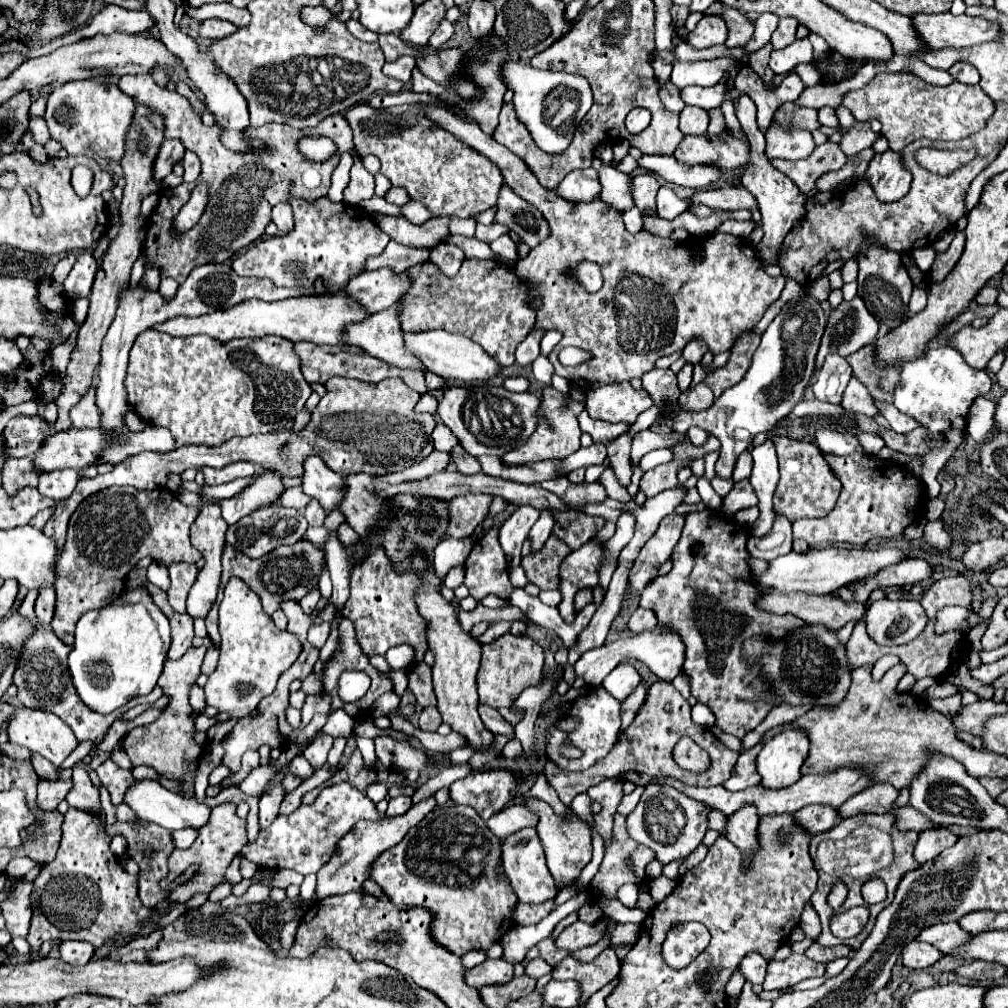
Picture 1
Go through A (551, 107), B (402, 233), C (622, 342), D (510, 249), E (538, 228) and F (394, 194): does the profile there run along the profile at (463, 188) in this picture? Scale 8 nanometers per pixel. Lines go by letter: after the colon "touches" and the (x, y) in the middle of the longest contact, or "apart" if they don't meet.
A: apart
B: touches (440, 216)
C: touches (462, 141)
D: apart
E: touches (497, 194)
F: touches (405, 188)

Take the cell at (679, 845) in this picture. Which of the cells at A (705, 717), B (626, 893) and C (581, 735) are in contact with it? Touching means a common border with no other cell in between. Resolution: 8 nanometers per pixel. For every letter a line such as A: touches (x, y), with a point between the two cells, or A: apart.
A: apart
B: apart
C: apart

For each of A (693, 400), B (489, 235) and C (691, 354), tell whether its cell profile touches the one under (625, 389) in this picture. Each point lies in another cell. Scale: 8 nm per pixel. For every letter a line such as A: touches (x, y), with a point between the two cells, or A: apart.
A: apart
B: apart
C: apart

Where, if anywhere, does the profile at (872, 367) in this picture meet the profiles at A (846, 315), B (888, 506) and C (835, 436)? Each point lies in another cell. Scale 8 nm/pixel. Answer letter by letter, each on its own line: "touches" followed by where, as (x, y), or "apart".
A: touches (860, 348)
B: apart
C: apart

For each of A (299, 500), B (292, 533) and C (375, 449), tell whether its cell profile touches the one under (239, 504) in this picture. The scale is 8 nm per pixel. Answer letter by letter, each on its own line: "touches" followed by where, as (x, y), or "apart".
A: touches (280, 495)
B: touches (250, 513)
C: touches (271, 470)

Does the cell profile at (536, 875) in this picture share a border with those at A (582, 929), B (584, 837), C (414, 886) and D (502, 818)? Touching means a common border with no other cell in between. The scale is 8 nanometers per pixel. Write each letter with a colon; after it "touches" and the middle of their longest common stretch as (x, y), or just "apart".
A: apart
B: touches (545, 859)
C: touches (512, 887)
D: touches (516, 830)

